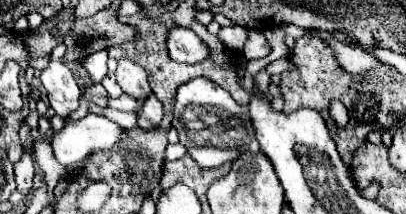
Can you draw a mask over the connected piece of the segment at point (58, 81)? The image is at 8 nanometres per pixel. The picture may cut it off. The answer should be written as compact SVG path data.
M50 59L50 65L40 73L40 79L42 79L42 85L46 87L48 101L56 111L56 115L66 119L72 111L78 109L82 91L74 75L70 73L70 69L62 63L62 59L58 61Z

